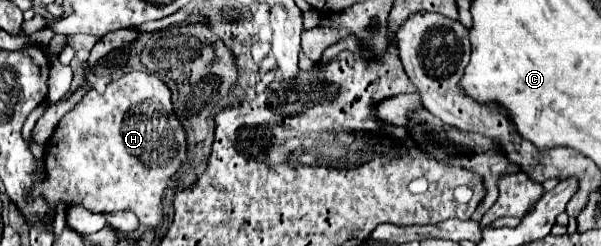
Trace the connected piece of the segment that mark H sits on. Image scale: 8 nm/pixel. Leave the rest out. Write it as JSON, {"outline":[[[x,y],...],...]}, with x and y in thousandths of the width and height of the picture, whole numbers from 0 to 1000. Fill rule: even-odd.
{"outline":[[[221,289],[195,329],[185,329],[175,378],[148,362],[121,435],[121,451],[115,451],[98,492],[75,606],[75,679],[82,736],[65,744],[58,776],[78,809],[88,858],[98,817],[108,817],[111,833],[131,825],[155,866],[221,858],[238,923],[261,923],[271,890],[268,801],[275,744],[298,695],[308,646],[308,524],[291,476],[281,354],[268,321],[261,321],[261,305],[251,305],[245,289]]]}

